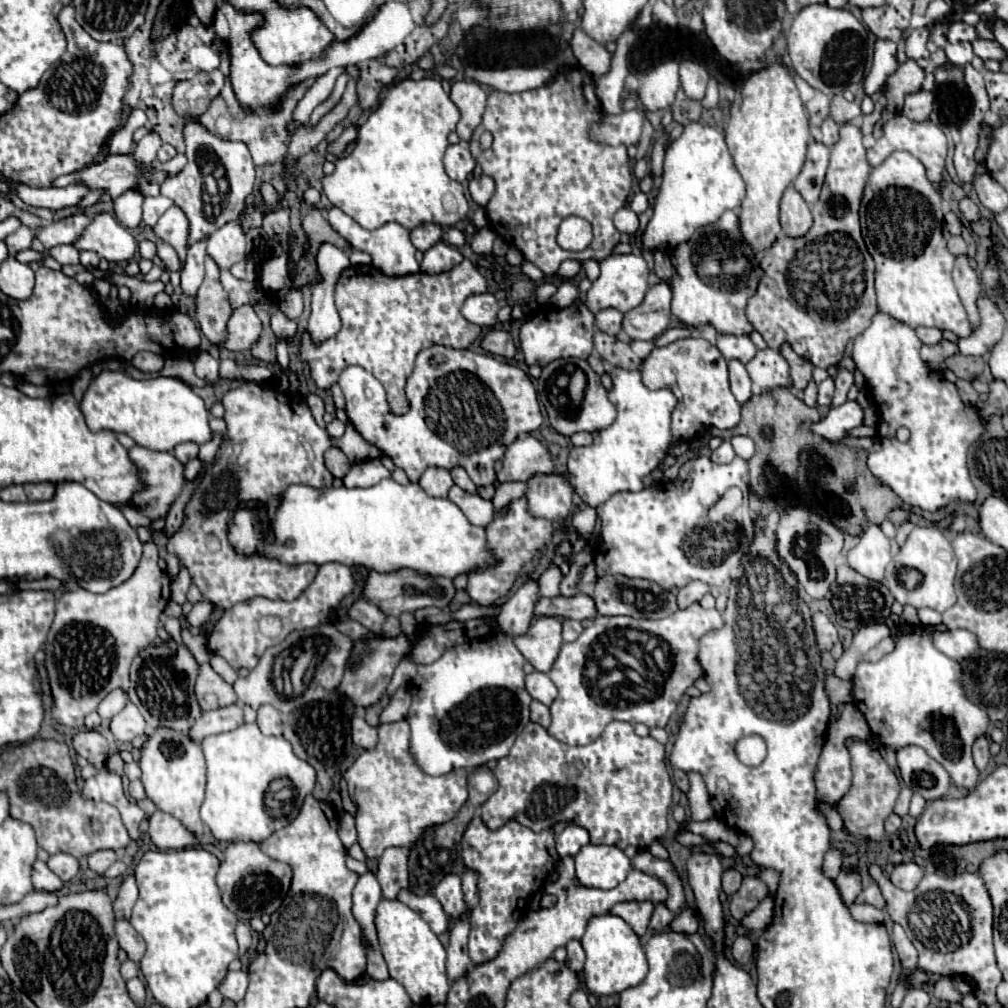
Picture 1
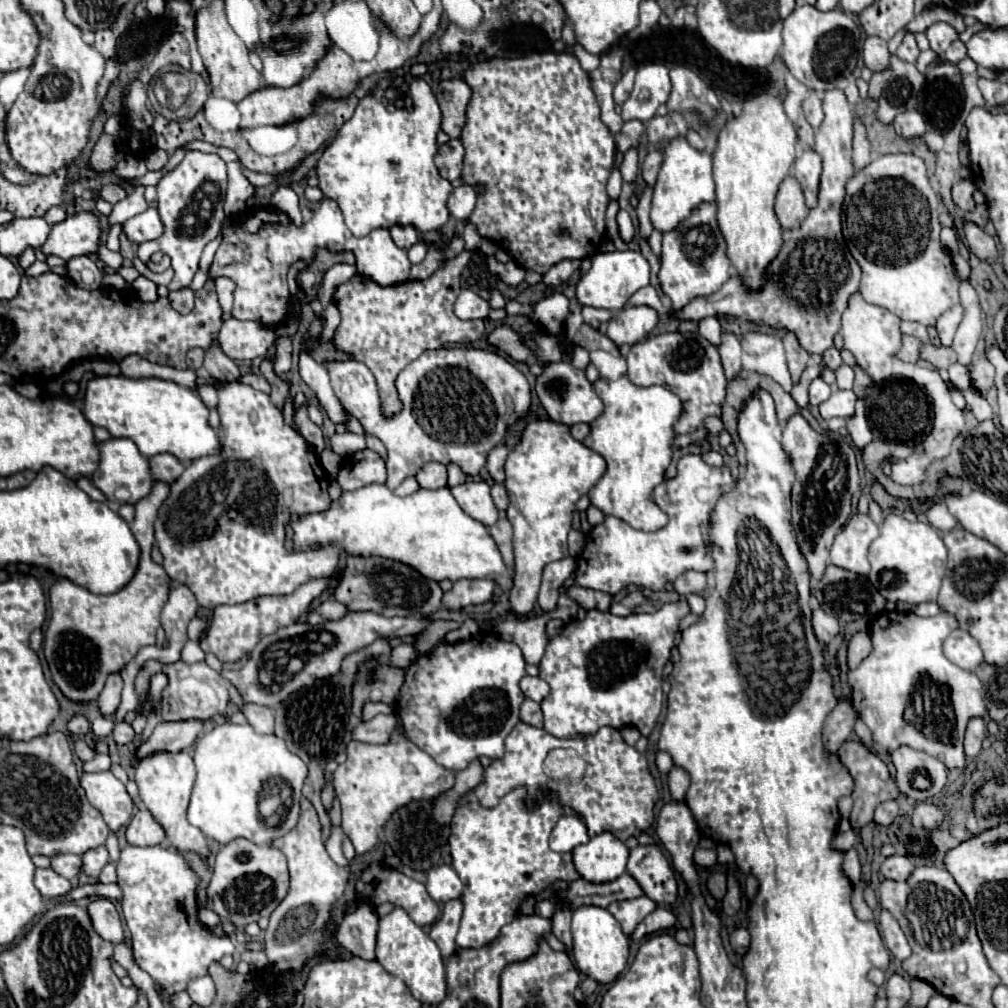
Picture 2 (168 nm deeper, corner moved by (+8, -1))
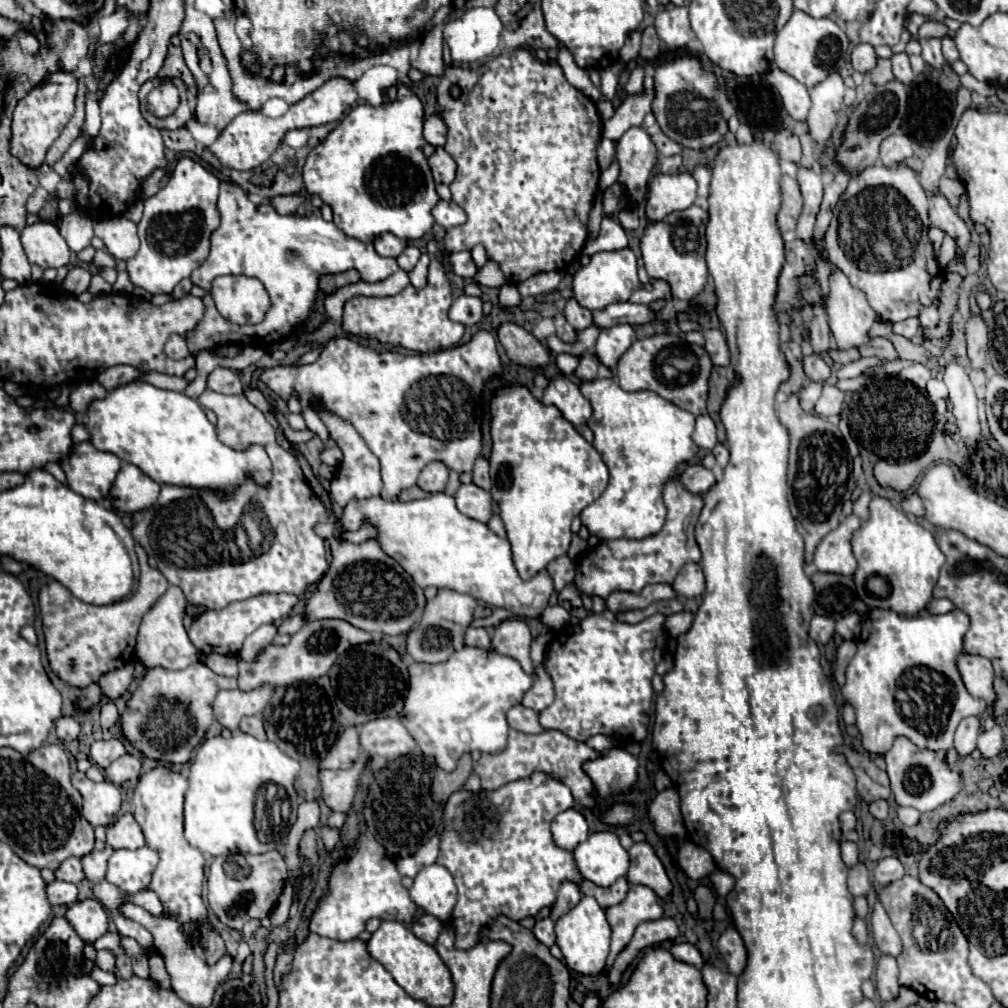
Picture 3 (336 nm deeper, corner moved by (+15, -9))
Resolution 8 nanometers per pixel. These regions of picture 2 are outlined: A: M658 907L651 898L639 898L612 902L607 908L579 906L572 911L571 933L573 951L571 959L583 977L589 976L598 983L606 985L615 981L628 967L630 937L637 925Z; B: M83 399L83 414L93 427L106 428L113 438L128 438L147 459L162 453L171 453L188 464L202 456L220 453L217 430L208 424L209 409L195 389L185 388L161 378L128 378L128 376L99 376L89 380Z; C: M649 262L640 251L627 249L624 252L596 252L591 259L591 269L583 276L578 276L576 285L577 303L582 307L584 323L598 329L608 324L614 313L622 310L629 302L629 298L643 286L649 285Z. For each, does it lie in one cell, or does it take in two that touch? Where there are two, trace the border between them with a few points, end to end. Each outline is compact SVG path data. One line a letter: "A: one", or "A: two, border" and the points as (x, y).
A: two, border (606, 908), (620, 924), (621, 930), (629, 937)
B: one
C: two, border (581, 306), (604, 307), (613, 313)

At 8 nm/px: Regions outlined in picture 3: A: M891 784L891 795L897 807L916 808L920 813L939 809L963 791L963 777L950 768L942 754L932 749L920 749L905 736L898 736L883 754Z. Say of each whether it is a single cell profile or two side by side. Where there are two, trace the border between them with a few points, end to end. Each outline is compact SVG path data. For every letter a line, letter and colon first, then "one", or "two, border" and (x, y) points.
A: one

